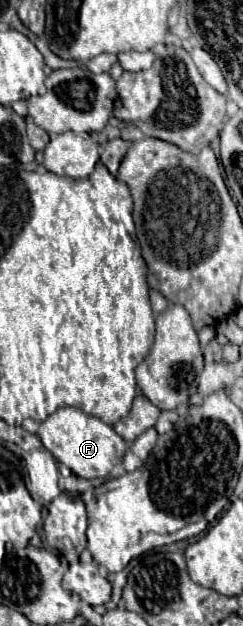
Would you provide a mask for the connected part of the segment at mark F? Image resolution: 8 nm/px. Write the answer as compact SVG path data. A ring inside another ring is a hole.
M62 407L46 417L40 423L38 437L44 447L66 467L70 467L78 477L92 479L92 477L106 477L116 463L122 461L126 453L126 441L114 431L112 425L104 423L98 417L80 413L74 407Z

